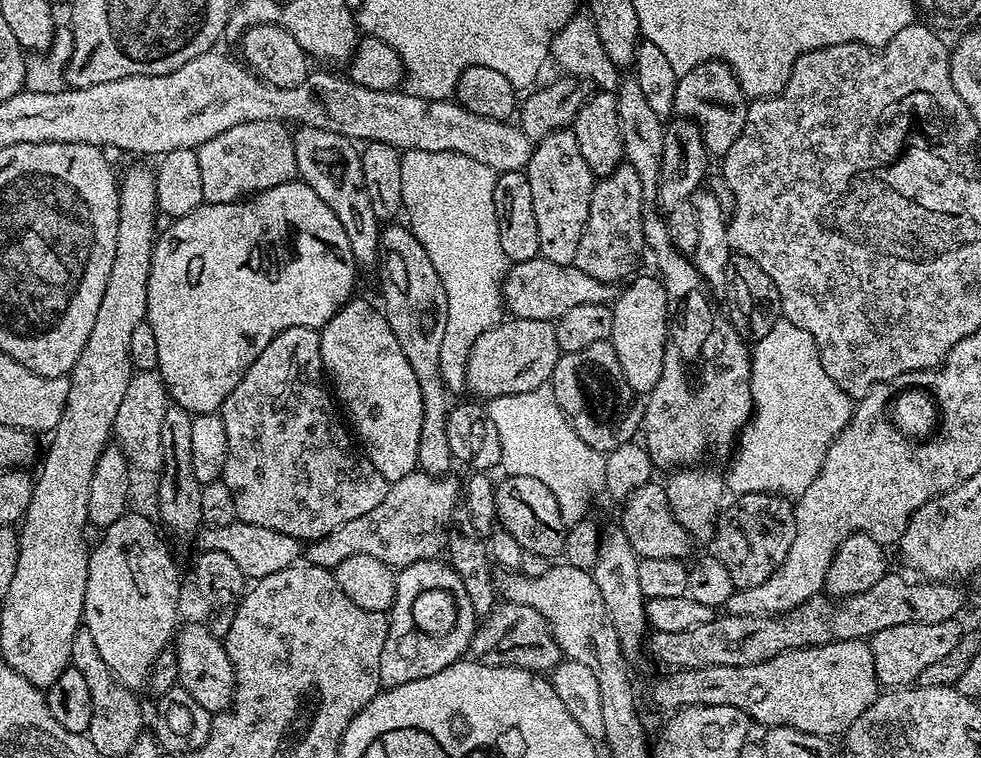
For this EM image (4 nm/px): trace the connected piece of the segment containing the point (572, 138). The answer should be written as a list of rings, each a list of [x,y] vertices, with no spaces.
[[[570,130],[551,132],[532,149],[532,157],[526,169],[530,182],[530,194],[534,194],[534,219],[538,221],[540,256],[555,264],[575,264],[578,242],[582,242],[582,230],[586,230],[586,218],[590,214],[590,194],[594,177],[582,150],[578,150],[576,136]]]

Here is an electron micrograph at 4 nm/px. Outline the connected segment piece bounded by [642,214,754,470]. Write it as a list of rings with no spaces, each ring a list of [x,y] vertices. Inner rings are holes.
[[[652,214],[645,215],[644,218],[644,242],[645,245],[656,255],[655,271],[659,273],[664,281],[664,289],[666,290],[666,298],[668,299],[668,311],[670,319],[668,322],[668,345],[664,347],[664,361],[662,362],[662,378],[658,378],[658,382],[654,386],[654,390],[647,393],[648,400],[642,404],[642,444],[647,448],[649,457],[652,459],[653,465],[657,469],[668,468],[667,470],[679,470],[683,467],[697,465],[704,451],[707,448],[713,448],[716,452],[724,452],[732,445],[737,443],[738,437],[744,431],[748,421],[751,420],[753,414],[752,406],[752,354],[750,351],[749,341],[743,340],[738,334],[736,327],[732,325],[731,319],[727,315],[724,316],[718,309],[712,305],[712,300],[708,297],[710,292],[709,285],[705,284],[703,276],[692,263],[691,259],[685,253],[679,252],[674,245],[672,245],[672,238],[668,235],[668,221],[663,215],[652,216]]]

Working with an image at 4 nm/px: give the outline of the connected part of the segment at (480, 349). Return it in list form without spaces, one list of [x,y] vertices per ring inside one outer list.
[[[504,318],[490,330],[478,334],[474,346],[470,346],[470,354],[464,371],[464,383],[467,391],[472,391],[476,396],[484,396],[485,401],[493,400],[499,396],[517,396],[518,394],[535,392],[543,389],[551,381],[554,366],[560,361],[561,355],[558,334],[553,321]]]

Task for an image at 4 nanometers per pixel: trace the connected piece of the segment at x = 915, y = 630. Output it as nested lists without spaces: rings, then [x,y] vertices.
[[[955,619],[929,624],[903,624],[878,630],[878,634],[870,638],[877,680],[892,690],[915,685],[926,666],[942,662],[942,658],[946,658],[946,654],[950,654],[950,650],[958,646],[958,642],[965,634],[965,629],[960,628],[960,623],[959,619]]]

